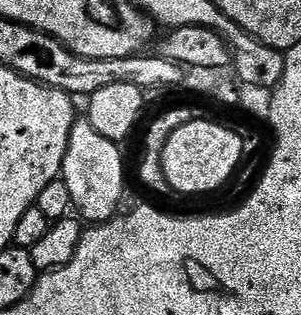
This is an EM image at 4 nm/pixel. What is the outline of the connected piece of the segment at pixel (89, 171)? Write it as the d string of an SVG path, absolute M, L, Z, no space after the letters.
M75 133L68 141L68 153L64 157L61 178L72 193L72 201L77 210L82 210L81 218L87 224L109 223L119 214L118 206L122 203L122 194L126 191L126 163L122 160L121 146L82 147L81 134Z

